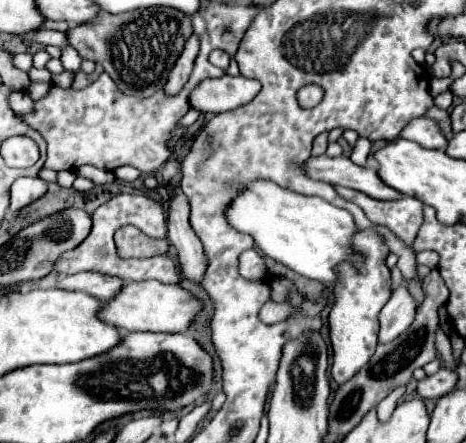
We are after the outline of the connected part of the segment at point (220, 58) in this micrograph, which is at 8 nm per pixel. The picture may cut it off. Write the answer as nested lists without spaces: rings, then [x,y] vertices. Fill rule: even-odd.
[[[212,50],[212,52],[210,52],[210,56],[208,56],[208,60],[210,60],[214,66],[222,68],[224,72],[228,70],[228,64],[230,64],[230,56],[228,56],[226,52],[222,52],[222,50]]]

